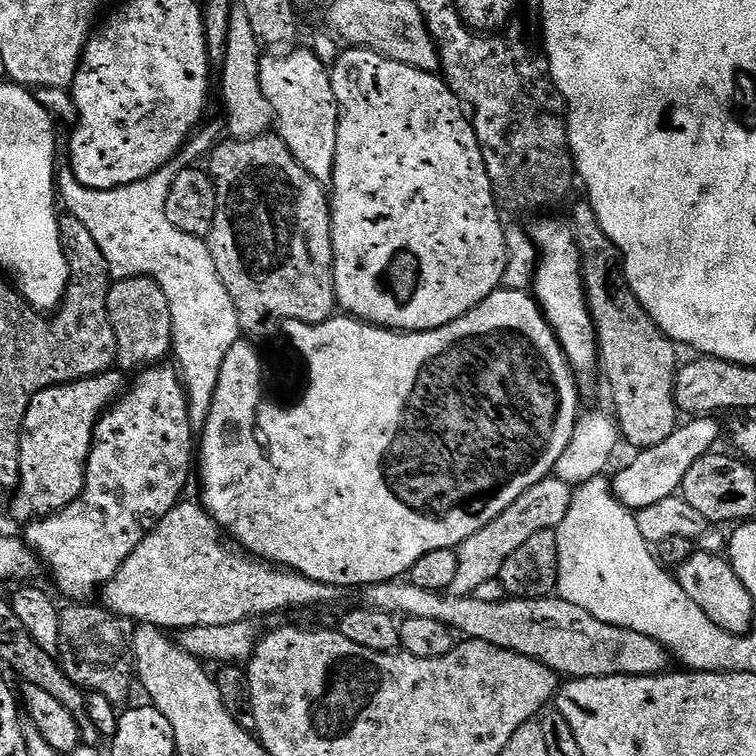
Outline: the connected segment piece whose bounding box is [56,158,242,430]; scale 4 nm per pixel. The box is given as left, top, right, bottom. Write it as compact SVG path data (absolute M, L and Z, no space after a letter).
M183 159L169 160L160 167L152 176L145 180L139 180L133 184L127 184L121 188L110 190L94 190L82 186L78 178L72 173L71 167L64 166L57 171L56 183L58 196L66 207L67 215L78 218L86 230L98 242L98 250L106 254L108 270L113 281L129 280L139 276L149 277L166 294L166 302L170 302L170 314L172 315L172 352L175 363L184 388L188 392L188 409L190 410L190 422L193 429L203 429L208 420L210 406L214 398L214 390L218 390L218 374L222 374L222 362L226 362L226 354L235 344L241 343L242 333L238 314L234 310L234 302L222 286L222 278L218 278L218 270L214 266L212 251L201 237L182 234L170 218L166 218L166 198L170 194L170 186L174 186L174 178L186 166Z

